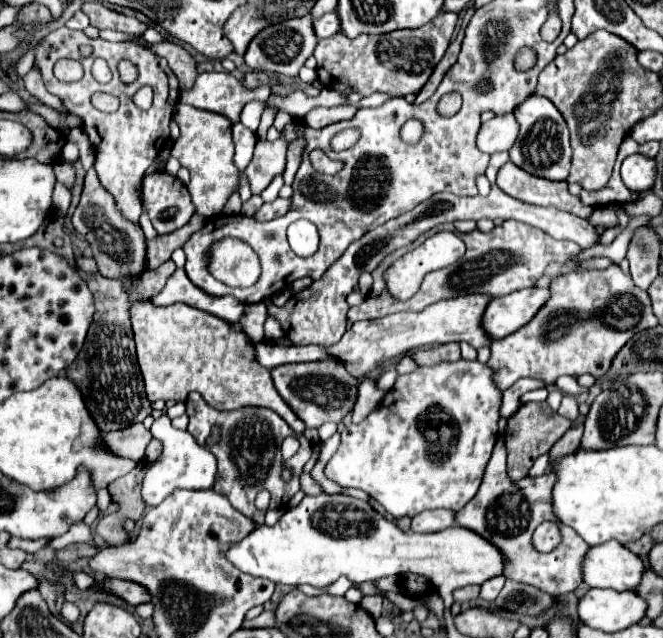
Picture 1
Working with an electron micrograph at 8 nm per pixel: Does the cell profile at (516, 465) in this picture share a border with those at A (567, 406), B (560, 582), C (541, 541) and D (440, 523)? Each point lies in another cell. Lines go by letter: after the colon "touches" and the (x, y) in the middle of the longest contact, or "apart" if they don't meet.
A: touches (565, 417)
B: touches (505, 464)
C: apart
D: apart

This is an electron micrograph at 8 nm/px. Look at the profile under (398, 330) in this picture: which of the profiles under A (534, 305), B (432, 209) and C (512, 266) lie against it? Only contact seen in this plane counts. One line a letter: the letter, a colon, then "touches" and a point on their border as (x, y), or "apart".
A: touches (480, 322)
B: touches (320, 345)
C: touches (424, 307)

